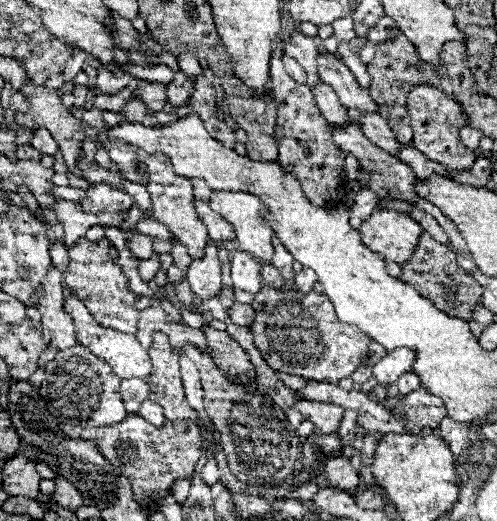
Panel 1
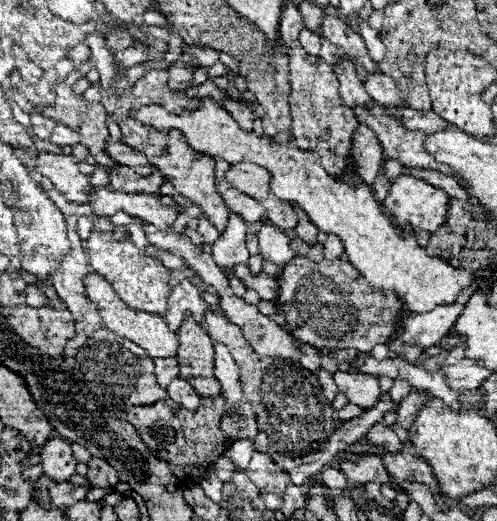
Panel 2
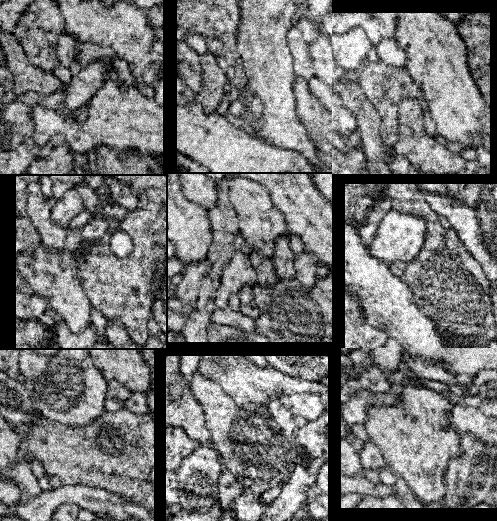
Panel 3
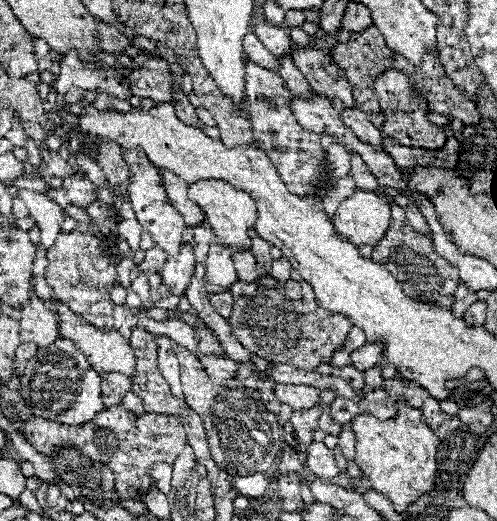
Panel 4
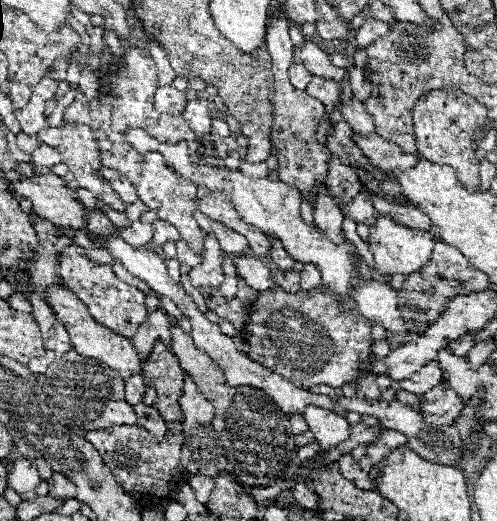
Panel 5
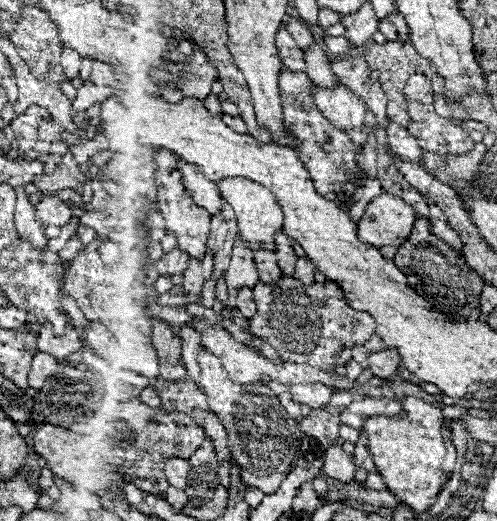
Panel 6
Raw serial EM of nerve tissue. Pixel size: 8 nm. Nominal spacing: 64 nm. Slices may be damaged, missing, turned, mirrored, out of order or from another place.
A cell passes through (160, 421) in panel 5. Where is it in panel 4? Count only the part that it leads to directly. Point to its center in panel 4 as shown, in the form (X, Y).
(133, 404)

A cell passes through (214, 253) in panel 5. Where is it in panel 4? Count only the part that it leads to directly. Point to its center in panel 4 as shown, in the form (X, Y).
(178, 270)

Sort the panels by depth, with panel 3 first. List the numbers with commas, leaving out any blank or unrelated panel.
3, 6, 4, 1, 2, 5

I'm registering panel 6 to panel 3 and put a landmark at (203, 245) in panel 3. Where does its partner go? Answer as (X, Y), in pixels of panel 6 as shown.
(202, 243)

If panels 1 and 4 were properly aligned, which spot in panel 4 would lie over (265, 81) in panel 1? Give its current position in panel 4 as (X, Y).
(236, 71)

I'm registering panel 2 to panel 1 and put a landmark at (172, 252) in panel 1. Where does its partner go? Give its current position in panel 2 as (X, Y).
(196, 228)

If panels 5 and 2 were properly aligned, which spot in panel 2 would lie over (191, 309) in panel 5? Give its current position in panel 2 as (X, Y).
(218, 284)

